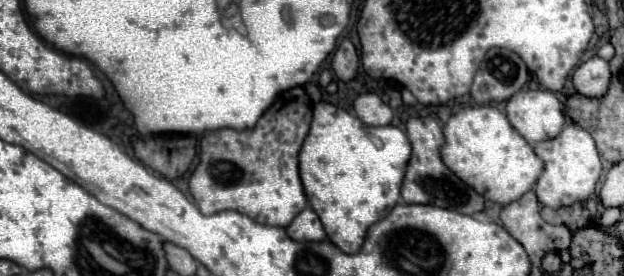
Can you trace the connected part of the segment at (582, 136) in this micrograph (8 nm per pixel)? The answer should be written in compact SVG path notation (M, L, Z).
M570 123L562 129L558 137L536 143L534 153L538 153L538 157L544 161L544 171L538 177L534 189L542 205L558 209L578 201L586 201L594 193L596 181L600 179L602 173L602 165L600 165L600 155L596 151L594 139L590 137L590 133L586 133L586 129Z

